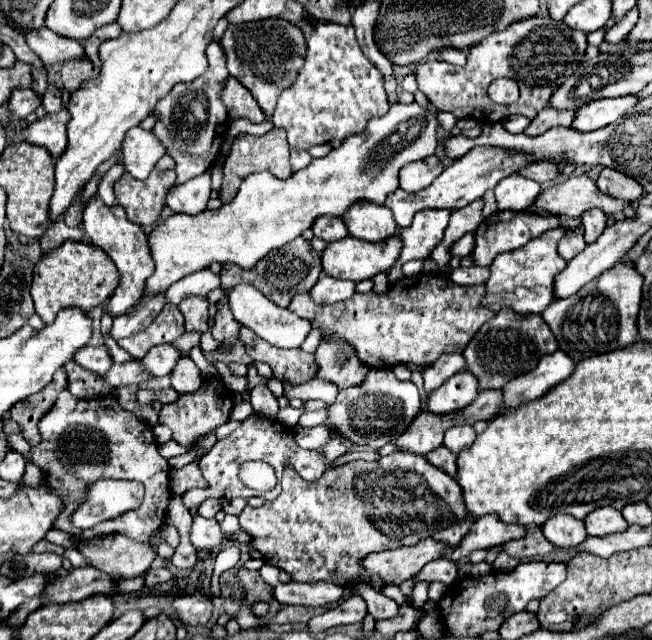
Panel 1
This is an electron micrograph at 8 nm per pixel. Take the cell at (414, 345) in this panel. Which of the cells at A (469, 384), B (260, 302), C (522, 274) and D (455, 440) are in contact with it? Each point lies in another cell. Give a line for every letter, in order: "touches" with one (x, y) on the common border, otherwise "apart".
A: apart
B: touches (300, 317)
C: touches (483, 297)
D: apart

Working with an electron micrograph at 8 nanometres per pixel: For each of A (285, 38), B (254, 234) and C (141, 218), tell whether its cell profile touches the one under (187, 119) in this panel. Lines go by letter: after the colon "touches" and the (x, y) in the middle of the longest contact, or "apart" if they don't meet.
A: touches (224, 56)
B: apart
C: touches (175, 175)

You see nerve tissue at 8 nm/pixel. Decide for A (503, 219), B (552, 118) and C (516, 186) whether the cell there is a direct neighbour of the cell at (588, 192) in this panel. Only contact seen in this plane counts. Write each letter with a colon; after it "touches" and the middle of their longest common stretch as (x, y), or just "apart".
A: touches (555, 215)
B: apart
C: touches (535, 198)

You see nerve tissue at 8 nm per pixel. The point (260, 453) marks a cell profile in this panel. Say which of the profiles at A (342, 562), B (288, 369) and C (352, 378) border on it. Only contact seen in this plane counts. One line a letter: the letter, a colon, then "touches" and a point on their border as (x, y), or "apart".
A: touches (299, 474)
B: apart
C: apart

